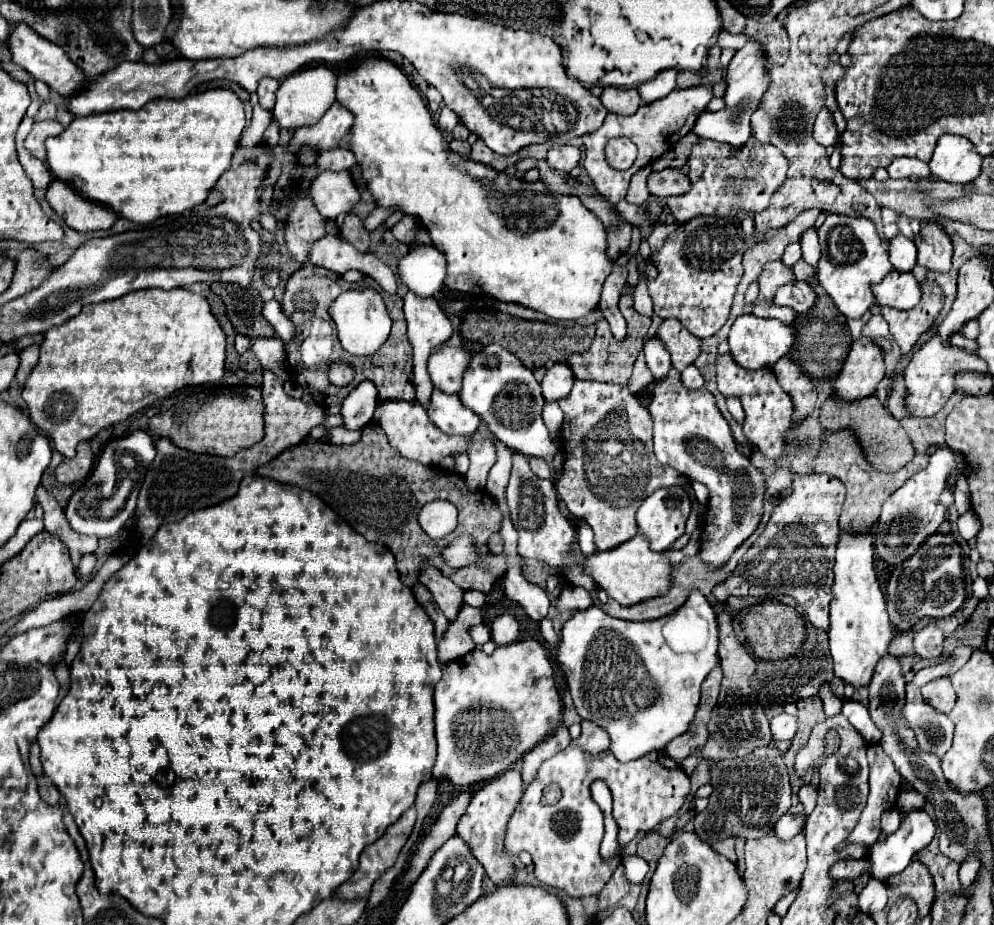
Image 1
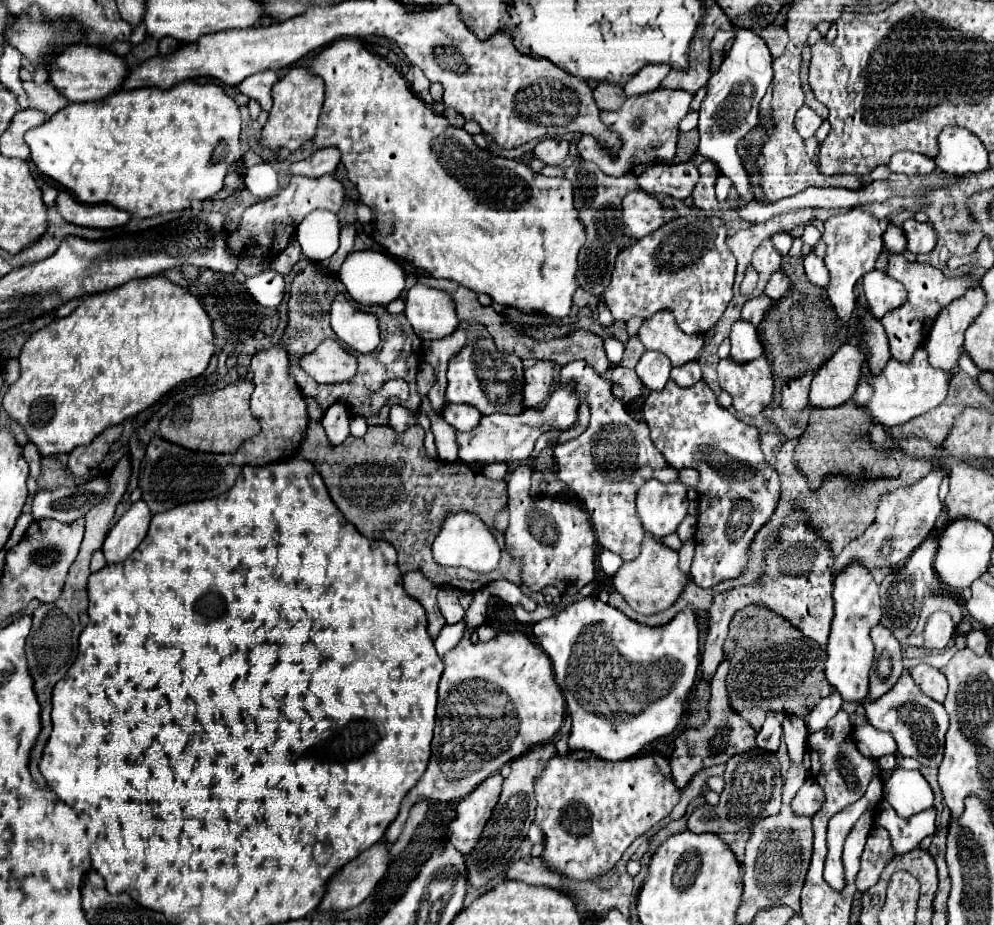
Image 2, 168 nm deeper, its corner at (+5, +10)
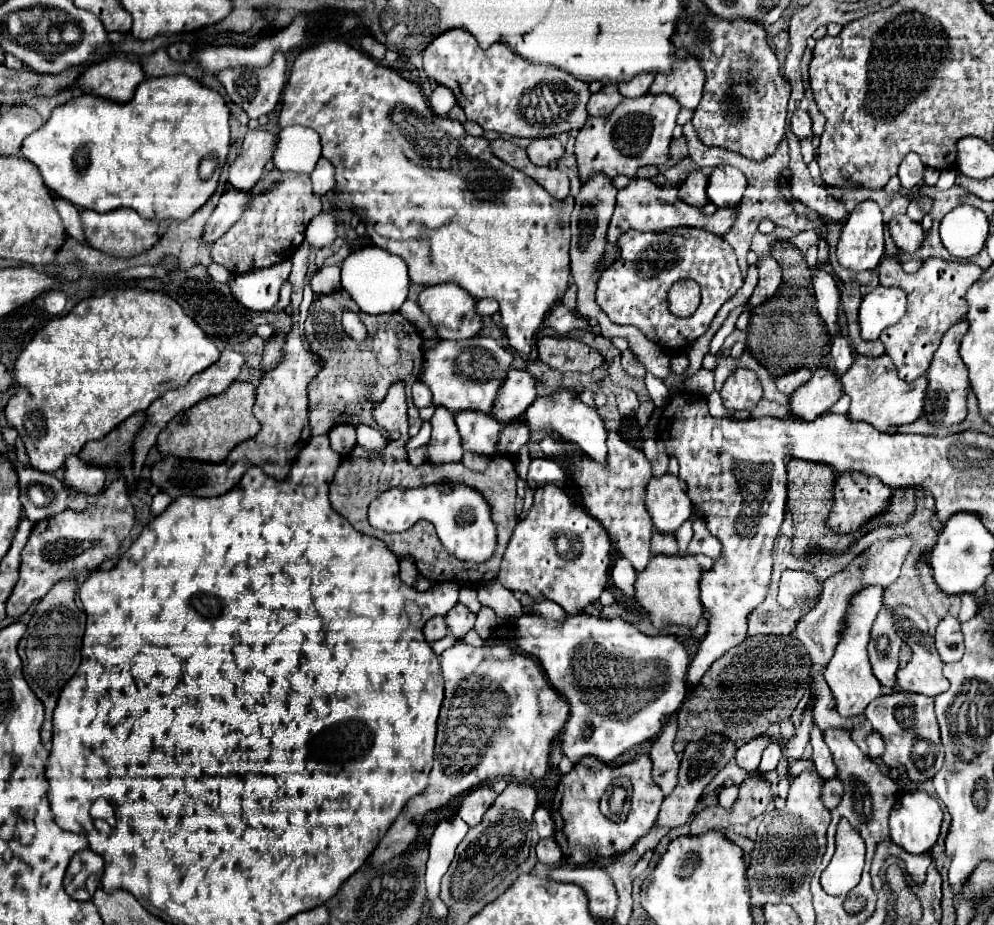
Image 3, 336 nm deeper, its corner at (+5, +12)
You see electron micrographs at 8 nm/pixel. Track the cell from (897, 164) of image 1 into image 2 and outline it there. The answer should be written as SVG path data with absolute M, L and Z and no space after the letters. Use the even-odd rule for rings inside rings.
M905 150L891 156L889 168L891 172L901 172L901 174L927 174L935 170L935 162L933 158Z

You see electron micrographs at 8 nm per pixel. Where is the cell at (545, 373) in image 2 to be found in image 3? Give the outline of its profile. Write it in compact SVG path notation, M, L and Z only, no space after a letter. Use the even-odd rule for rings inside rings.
M509 370L505 378L505 386L501 386L501 394L497 394L497 402L493 402L491 416L497 422L507 424L519 418L535 400L535 382L525 370Z

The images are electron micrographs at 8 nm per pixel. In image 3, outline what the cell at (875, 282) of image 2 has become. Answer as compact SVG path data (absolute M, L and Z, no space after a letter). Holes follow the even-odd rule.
M877 286L859 306L859 328L863 340L877 340L879 334L893 326L905 314L907 296L899 288Z

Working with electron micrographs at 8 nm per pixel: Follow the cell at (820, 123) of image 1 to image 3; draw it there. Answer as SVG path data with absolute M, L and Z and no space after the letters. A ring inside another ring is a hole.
M795 110L793 116L791 116L791 130L793 134L803 140L803 138L809 138L811 136L811 118L805 110Z

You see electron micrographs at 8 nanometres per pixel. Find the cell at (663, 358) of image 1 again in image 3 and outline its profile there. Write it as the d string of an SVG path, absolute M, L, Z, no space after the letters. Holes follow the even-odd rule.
M647 372L647 374L645 374L645 384L647 384L647 390L649 390L649 396L651 396L653 404L655 404L657 408L661 408L661 406L667 402L667 398L669 398L669 392L667 392L663 380Z

